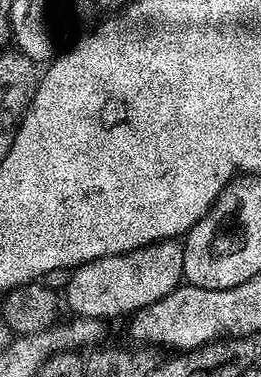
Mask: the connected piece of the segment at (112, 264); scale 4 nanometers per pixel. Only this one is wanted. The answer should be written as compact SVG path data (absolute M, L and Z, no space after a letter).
M164 239L123 255L109 255L75 267L64 290L64 303L84 319L118 319L129 317L172 293L183 282L184 253L182 243Z

